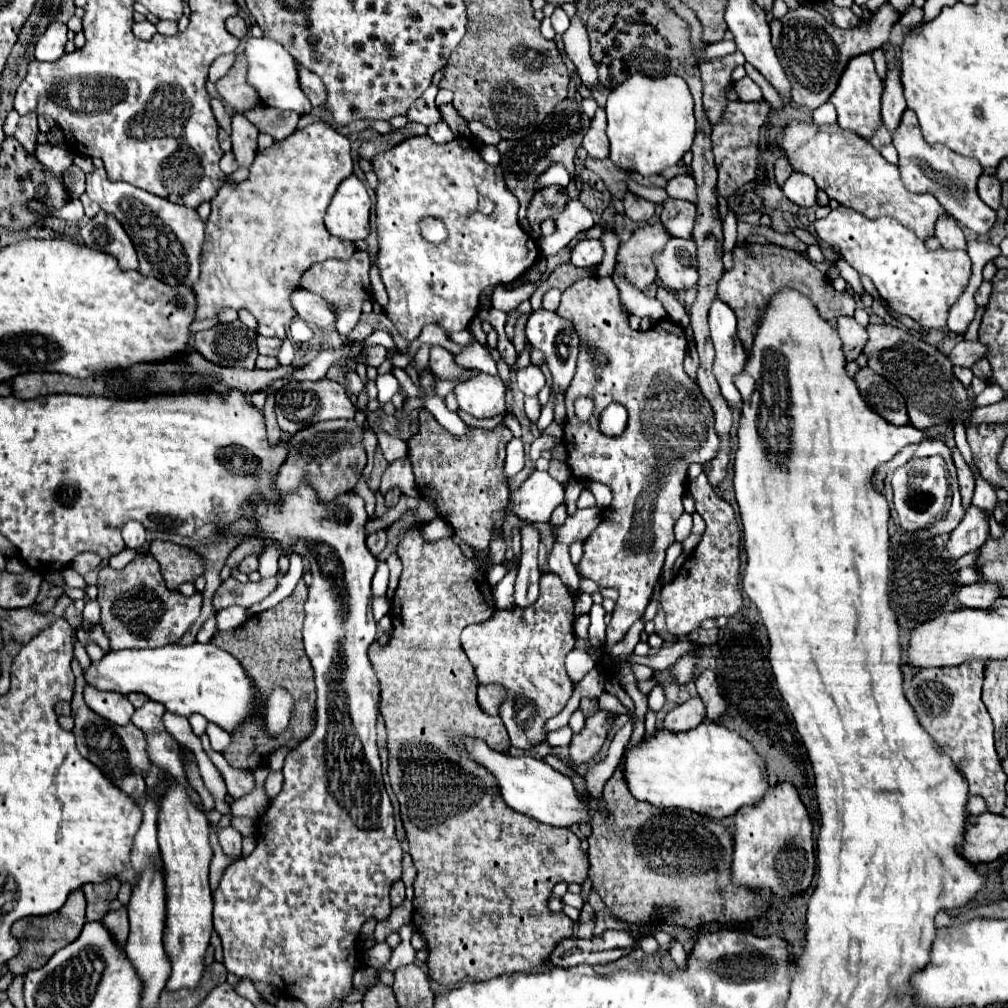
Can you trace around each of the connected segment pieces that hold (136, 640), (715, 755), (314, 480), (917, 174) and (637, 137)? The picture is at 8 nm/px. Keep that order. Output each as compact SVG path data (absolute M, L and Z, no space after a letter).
M152 554L138 556L122 570L112 570L110 566L98 572L98 602L102 606L102 628L110 638L112 650L122 648L156 648L166 644L176 644L178 638L190 628L198 618L202 606L202 592L192 598L180 592L170 592L162 580L158 562Z
M704 720L686 732L670 732L666 728L658 728L652 736L644 736L642 744L636 744L624 752L622 774L626 776L626 784L636 800L650 802L658 808L688 808L716 820L736 814L746 804L756 804L768 790L766 764L756 754L752 744L746 742L740 734L710 720Z
M330 420L312 424L300 432L296 432L290 440L288 460L280 468L278 474L278 490L282 494L294 492L302 478L318 492L322 500L332 500L338 494L354 490L358 478L362 476L366 464L366 450L362 446L366 426L356 424L356 420Z
M908 108L902 114L902 120L892 134L892 144L898 150L898 168L902 184L910 192L932 194L944 206L944 210L948 210L948 214L956 218L958 224L970 228L976 234L986 234L994 226L996 212L990 206L986 206L976 192L976 182L982 174L982 166L978 164L978 160L964 158L940 144L926 144L920 132L918 118Z
M630 76L608 94L608 138L610 160L622 170L634 170L640 176L654 176L674 166L690 150L694 140L694 102L686 82L680 76L650 80L648 76Z

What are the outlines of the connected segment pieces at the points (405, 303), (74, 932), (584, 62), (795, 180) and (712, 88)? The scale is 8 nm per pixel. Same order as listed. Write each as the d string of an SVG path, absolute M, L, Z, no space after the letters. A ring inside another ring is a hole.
M412 136L394 148L376 154L370 162L378 176L378 268L388 290L388 306L384 308L384 314L406 340L418 338L422 328L430 322L440 324L446 334L466 330L476 316L478 296L486 286L512 284L536 262L540 254L538 244L518 224L518 198L506 188L502 166L486 164L480 150L464 136L456 136L446 144L436 144L430 136ZM424 216L436 216L446 224L448 238L444 242L432 244L422 238L418 222Z
M74 890L66 904L50 914L50 916L34 916L34 918L22 918L18 922L12 924L12 934L14 938L18 938L20 942L20 954L16 958L12 958L8 962L8 970L12 974L20 974L24 976L28 970L34 970L34 968L42 968L42 964L46 964L56 950L64 948L66 944L74 942L80 932L82 932L82 926L86 924L86 918L84 918L84 912L86 912L86 898L82 894L82 890Z
M574 14L570 18L570 28L562 34L562 42L564 42L564 52L574 62L578 74L582 76L582 82L586 86L596 84L598 74L596 74L596 66L594 66L594 62L590 58L588 32L586 32L586 26L584 26L584 22L582 22L582 18L578 14Z
M794 172L782 186L784 194L798 206L814 206L816 204L816 184L810 176L802 172Z
M734 52L724 58L714 58L714 60L702 60L700 62L700 72L702 72L702 84L704 84L704 112L712 124L716 124L722 118L722 112L728 104L724 92L732 86L732 70L736 66L742 66L746 60L742 52Z

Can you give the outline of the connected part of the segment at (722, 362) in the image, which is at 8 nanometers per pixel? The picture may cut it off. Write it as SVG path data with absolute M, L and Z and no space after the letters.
M714 300L710 308L710 334L716 348L714 376L728 406L734 408L742 402L740 392L734 386L734 376L742 372L746 352L736 336L736 316L722 300Z

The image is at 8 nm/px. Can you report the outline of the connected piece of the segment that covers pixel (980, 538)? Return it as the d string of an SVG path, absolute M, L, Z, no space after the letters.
M970 506L966 510L966 516L962 518L962 522L958 524L956 530L952 530L950 542L948 542L948 554L950 558L958 560L960 556L980 548L986 538L988 538L988 514L976 506Z

